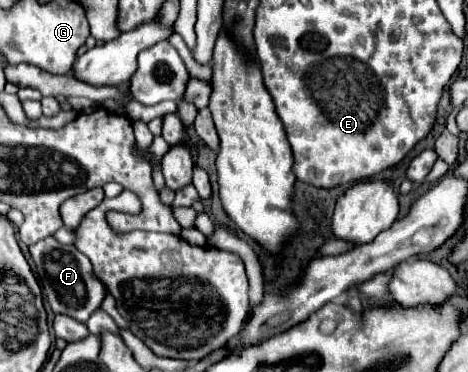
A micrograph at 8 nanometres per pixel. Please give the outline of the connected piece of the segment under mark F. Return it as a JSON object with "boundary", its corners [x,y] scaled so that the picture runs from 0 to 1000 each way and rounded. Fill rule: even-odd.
{"boundary":[[[96,637],[92,648],[62,664],[62,680],[79,718],[79,745],[100,788],[100,809],[118,841],[152,847],[156,858],[186,863],[199,836],[212,831],[224,772],[212,745],[199,734],[194,702],[160,664],[160,659],[130,659],[118,637]]]}

